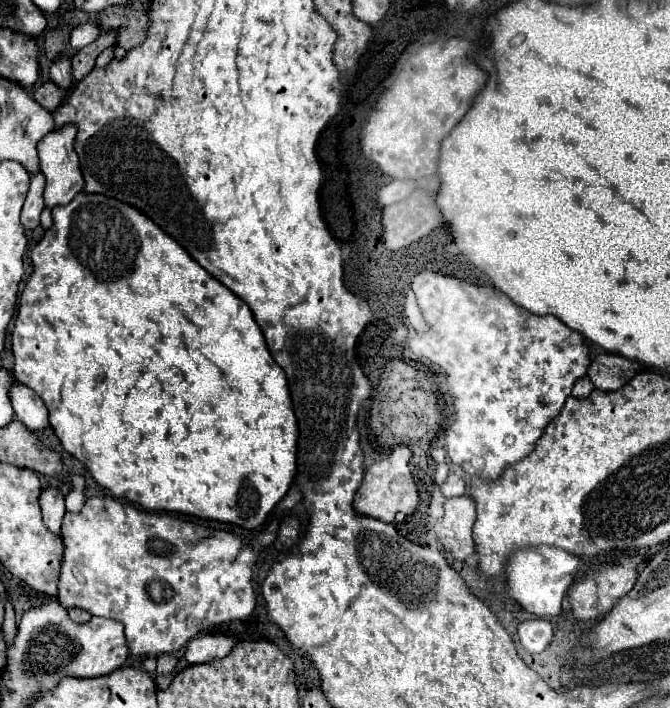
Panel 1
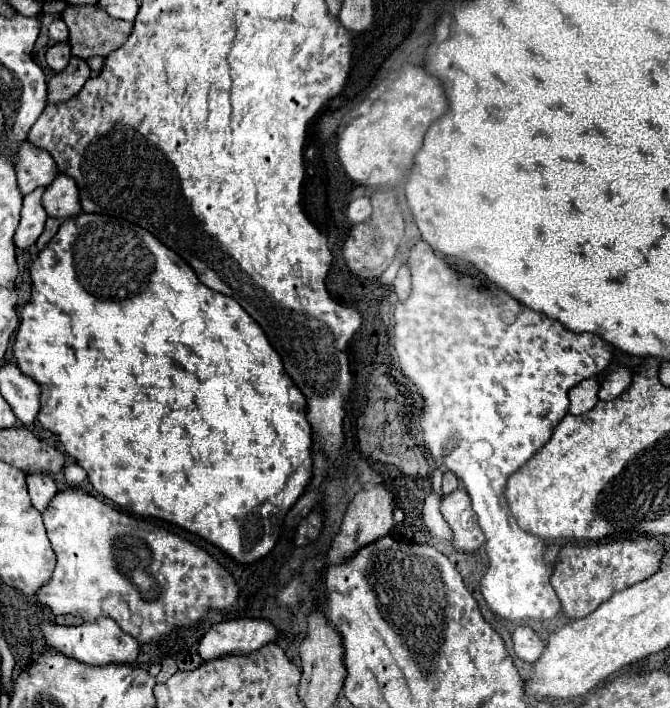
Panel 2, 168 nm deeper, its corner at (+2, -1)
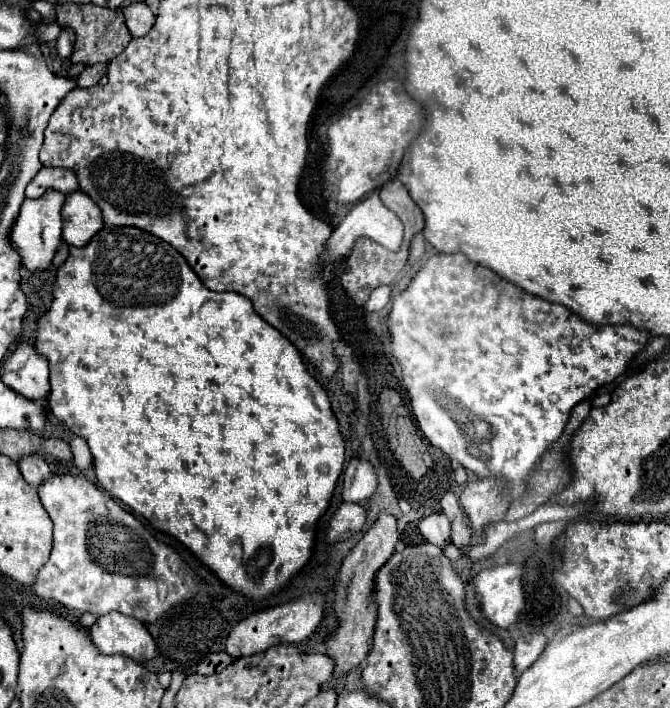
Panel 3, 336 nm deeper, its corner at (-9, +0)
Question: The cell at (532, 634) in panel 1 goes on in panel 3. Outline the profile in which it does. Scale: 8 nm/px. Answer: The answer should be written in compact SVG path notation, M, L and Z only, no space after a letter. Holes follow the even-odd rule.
M529 634L529 636L521 636L515 642L515 650L513 650L513 664L517 672L527 670L543 652L543 648L547 646L547 638L543 634Z

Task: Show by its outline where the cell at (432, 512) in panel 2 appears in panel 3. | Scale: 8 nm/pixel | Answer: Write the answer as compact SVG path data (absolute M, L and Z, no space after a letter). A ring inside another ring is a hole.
M443 510L421 519L418 528L426 542L440 548L449 544L449 520L445 518Z

